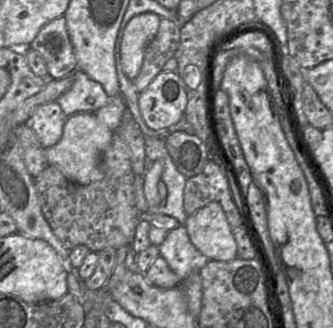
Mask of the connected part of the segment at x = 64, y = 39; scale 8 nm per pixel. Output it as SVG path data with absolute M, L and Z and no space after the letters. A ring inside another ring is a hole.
M64 16L48 22L29 44L43 58L48 79L61 79L77 70Z

